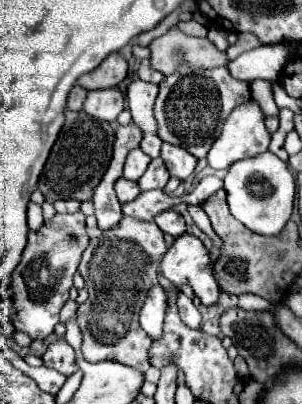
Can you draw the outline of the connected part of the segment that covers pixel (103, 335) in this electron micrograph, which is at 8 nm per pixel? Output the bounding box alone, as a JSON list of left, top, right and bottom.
[77,217,165,371]

